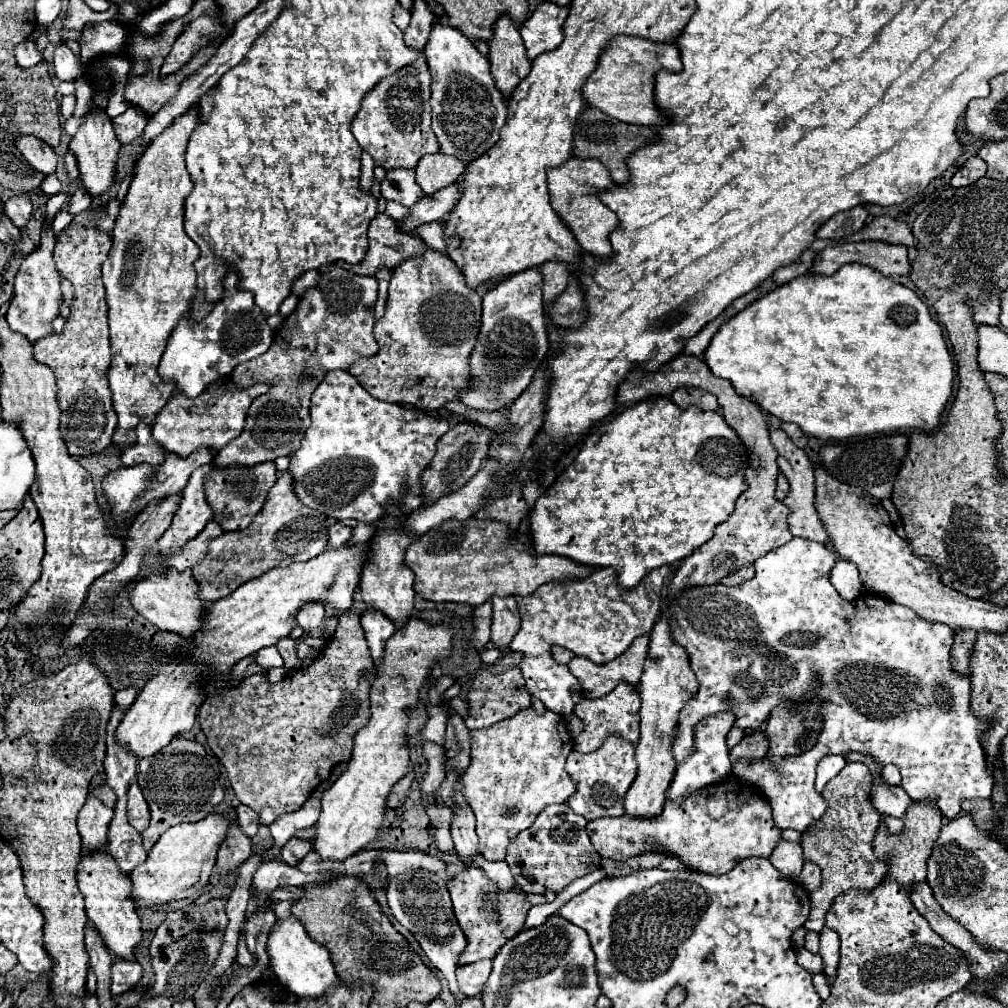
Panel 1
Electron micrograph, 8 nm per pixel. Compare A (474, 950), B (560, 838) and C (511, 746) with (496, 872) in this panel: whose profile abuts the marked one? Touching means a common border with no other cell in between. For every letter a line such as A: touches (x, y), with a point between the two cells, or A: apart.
A: touches (493, 881)
B: touches (512, 872)
C: touches (491, 860)

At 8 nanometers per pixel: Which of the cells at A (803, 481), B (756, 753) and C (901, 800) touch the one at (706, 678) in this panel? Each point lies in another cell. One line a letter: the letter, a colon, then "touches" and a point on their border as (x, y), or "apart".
A: touches (811, 540)
B: touches (748, 761)
C: touches (906, 793)

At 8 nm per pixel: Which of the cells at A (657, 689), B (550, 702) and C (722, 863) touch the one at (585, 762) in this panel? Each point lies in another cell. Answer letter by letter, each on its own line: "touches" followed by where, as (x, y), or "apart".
A: touches (633, 780)
B: apart
C: touches (605, 816)

